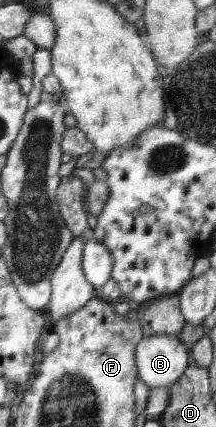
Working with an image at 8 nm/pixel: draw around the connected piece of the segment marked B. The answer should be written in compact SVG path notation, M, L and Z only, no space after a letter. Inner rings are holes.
M149 335L137 346L139 380L149 388L171 386L185 372L189 350L176 335Z

